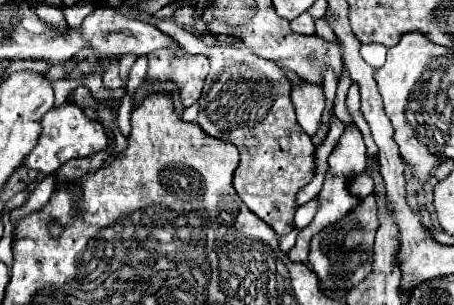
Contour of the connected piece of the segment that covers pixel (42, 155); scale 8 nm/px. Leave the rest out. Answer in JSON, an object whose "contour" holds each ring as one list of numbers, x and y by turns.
{"contour":[[65,102,51,112,47,112,41,120,43,132,39,136,37,146,31,150,31,154,25,158,25,166,31,170,39,170,43,174,53,174,61,164,65,164,71,158,81,158,95,154,107,146,107,134,105,128,97,122,91,120,77,104]]}

